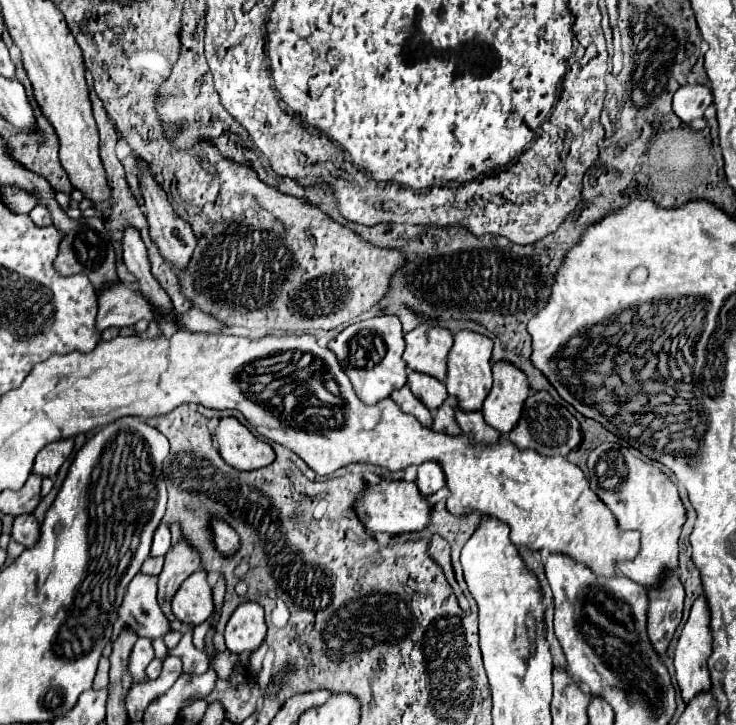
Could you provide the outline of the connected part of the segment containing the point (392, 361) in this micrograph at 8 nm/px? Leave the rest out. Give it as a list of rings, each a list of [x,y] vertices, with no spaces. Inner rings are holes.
[[[381,315],[353,323],[343,329],[335,339],[331,339],[327,347],[337,355],[343,371],[353,383],[355,393],[367,405],[375,405],[377,401],[389,397],[395,389],[407,383],[407,365],[401,357],[405,349],[405,339],[399,317]]]

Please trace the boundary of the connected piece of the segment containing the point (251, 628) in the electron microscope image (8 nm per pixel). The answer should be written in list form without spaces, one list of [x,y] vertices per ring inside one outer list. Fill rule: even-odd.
[[[241,603],[225,627],[225,643],[231,653],[249,655],[265,639],[267,625],[259,603]]]

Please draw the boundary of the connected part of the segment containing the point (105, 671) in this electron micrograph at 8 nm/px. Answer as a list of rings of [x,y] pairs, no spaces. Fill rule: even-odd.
[[[101,657],[99,669],[97,669],[97,675],[95,675],[93,689],[103,689],[107,685],[109,685],[109,659],[107,657]]]

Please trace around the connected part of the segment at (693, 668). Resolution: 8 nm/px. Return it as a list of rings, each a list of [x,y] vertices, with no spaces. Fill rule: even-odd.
[[[701,595],[693,607],[691,607],[691,615],[681,631],[677,649],[675,649],[675,671],[677,671],[677,683],[681,687],[681,695],[685,701],[689,701],[693,695],[697,695],[699,691],[705,691],[711,687],[711,675],[709,675],[709,667],[707,667],[707,659],[713,653],[713,633],[711,633],[711,611],[707,607],[707,599],[705,595]]]

